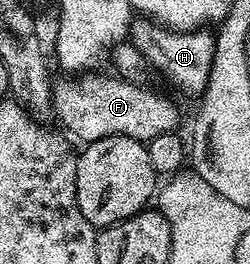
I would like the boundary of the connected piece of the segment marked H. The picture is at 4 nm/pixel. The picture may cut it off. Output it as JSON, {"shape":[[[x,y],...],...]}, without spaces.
{"shape":[[[140,17],[130,28],[130,39],[145,60],[153,68],[156,66],[182,94],[203,96],[210,81],[210,69],[214,65],[216,49],[216,36],[211,30],[169,31],[166,27]]]}

